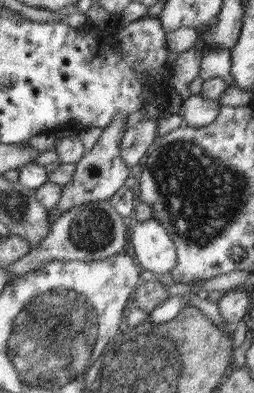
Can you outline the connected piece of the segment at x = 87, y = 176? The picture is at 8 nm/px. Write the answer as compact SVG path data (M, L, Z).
M115 114L112 122L102 129L99 141L75 164L73 181L63 186L63 193L58 199L58 204L48 210L48 221L51 227L62 213L69 211L72 207L109 200L125 184L127 177L131 174L121 157L119 144L127 128L127 117L127 114Z

